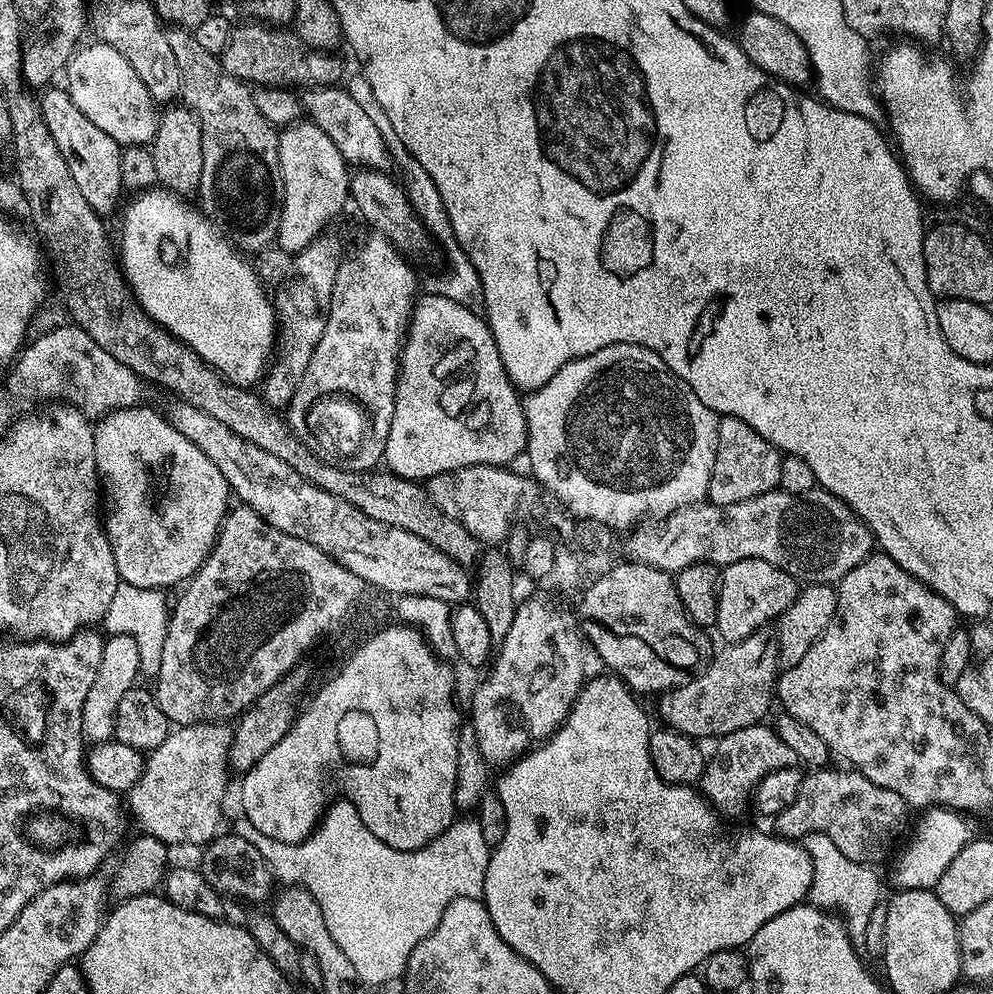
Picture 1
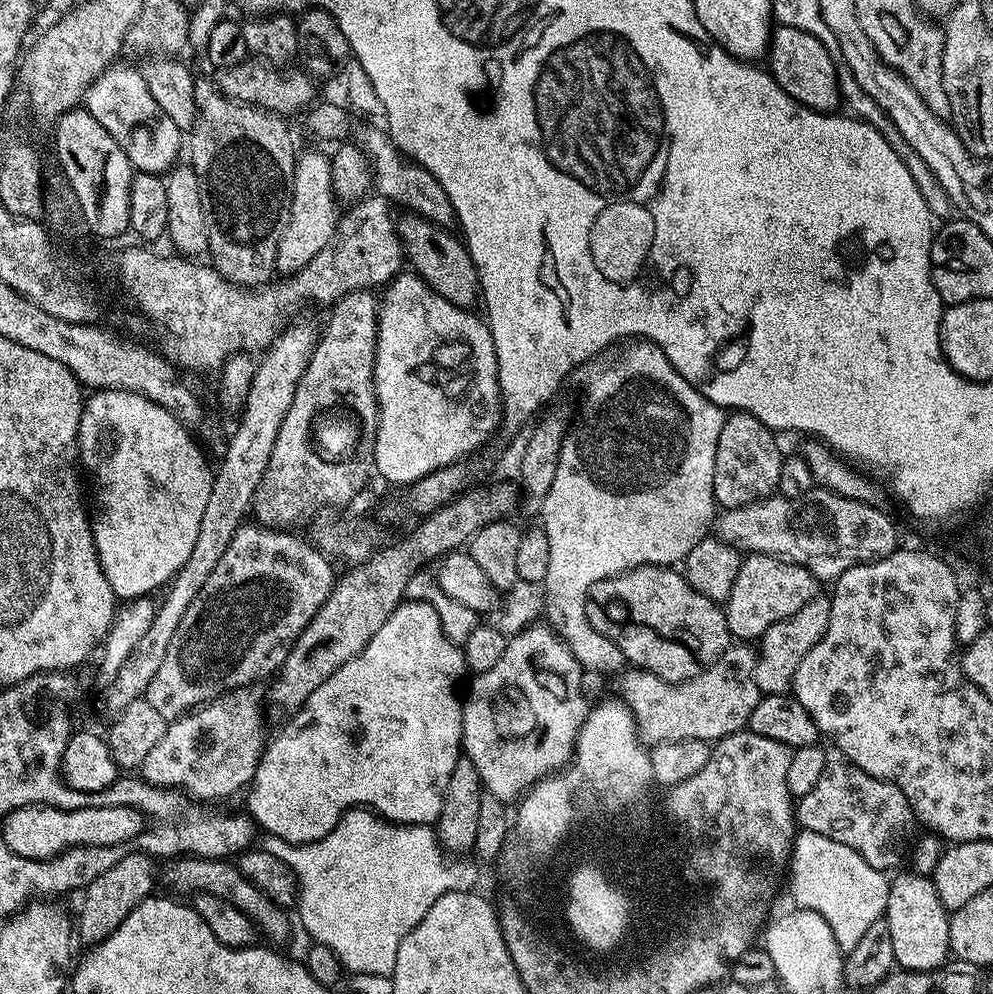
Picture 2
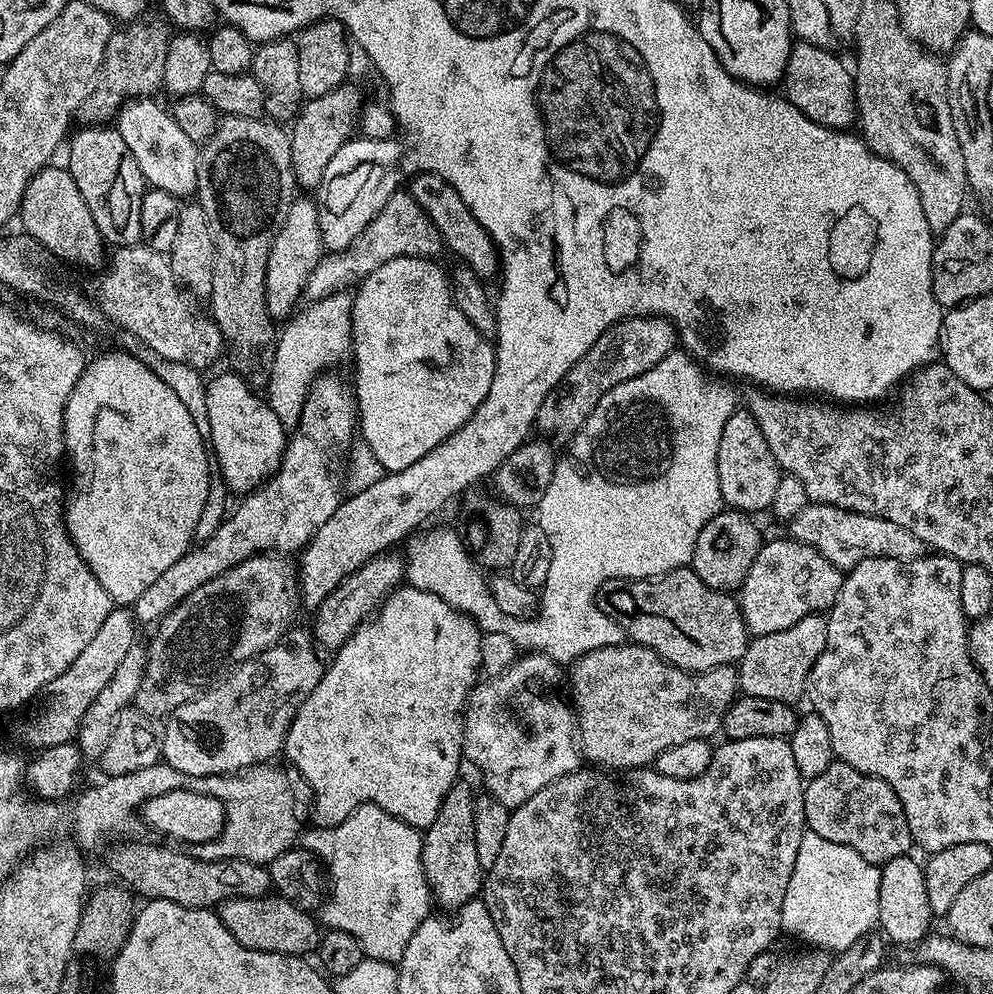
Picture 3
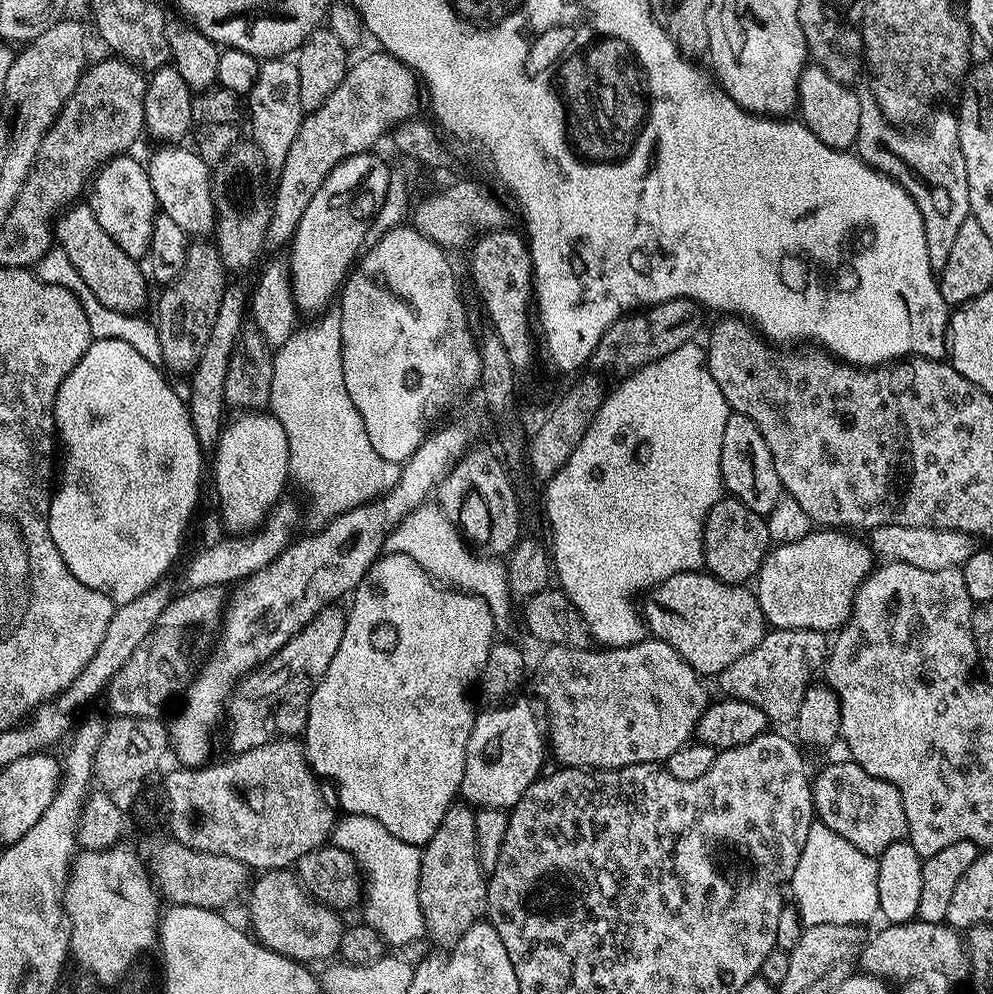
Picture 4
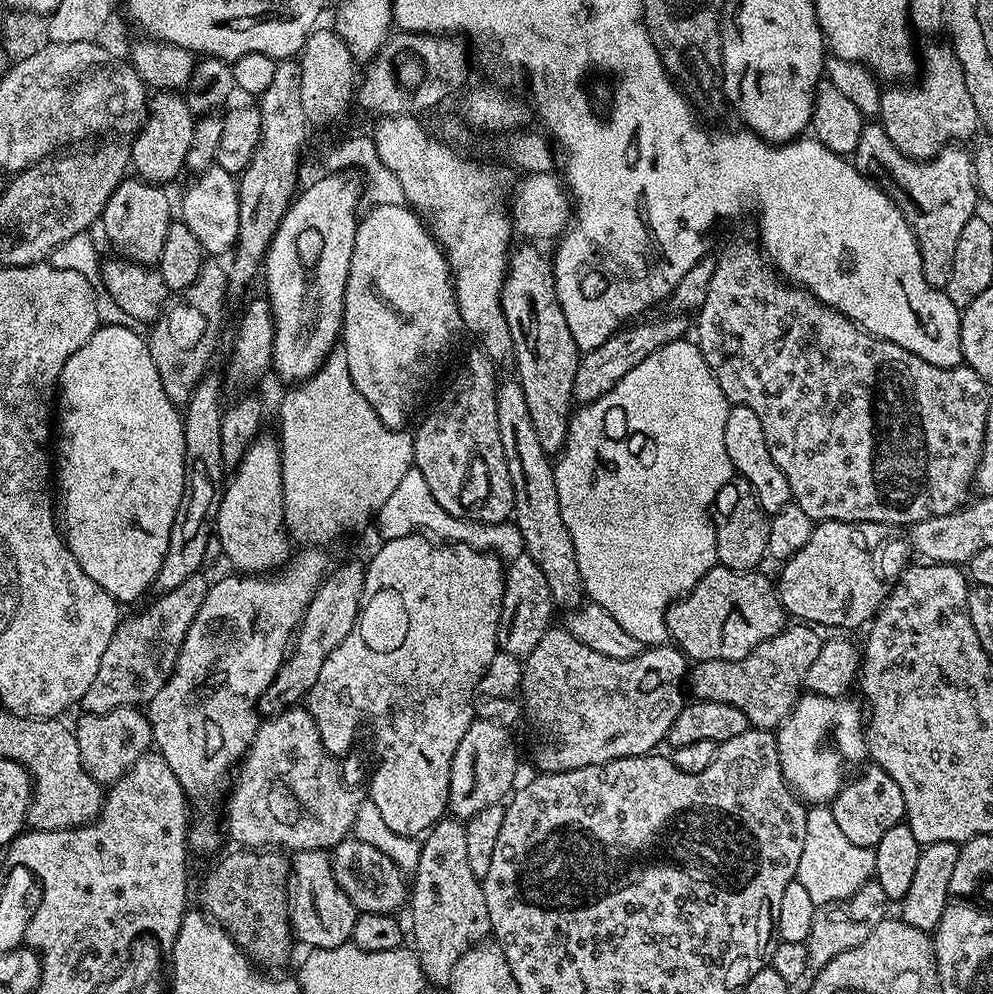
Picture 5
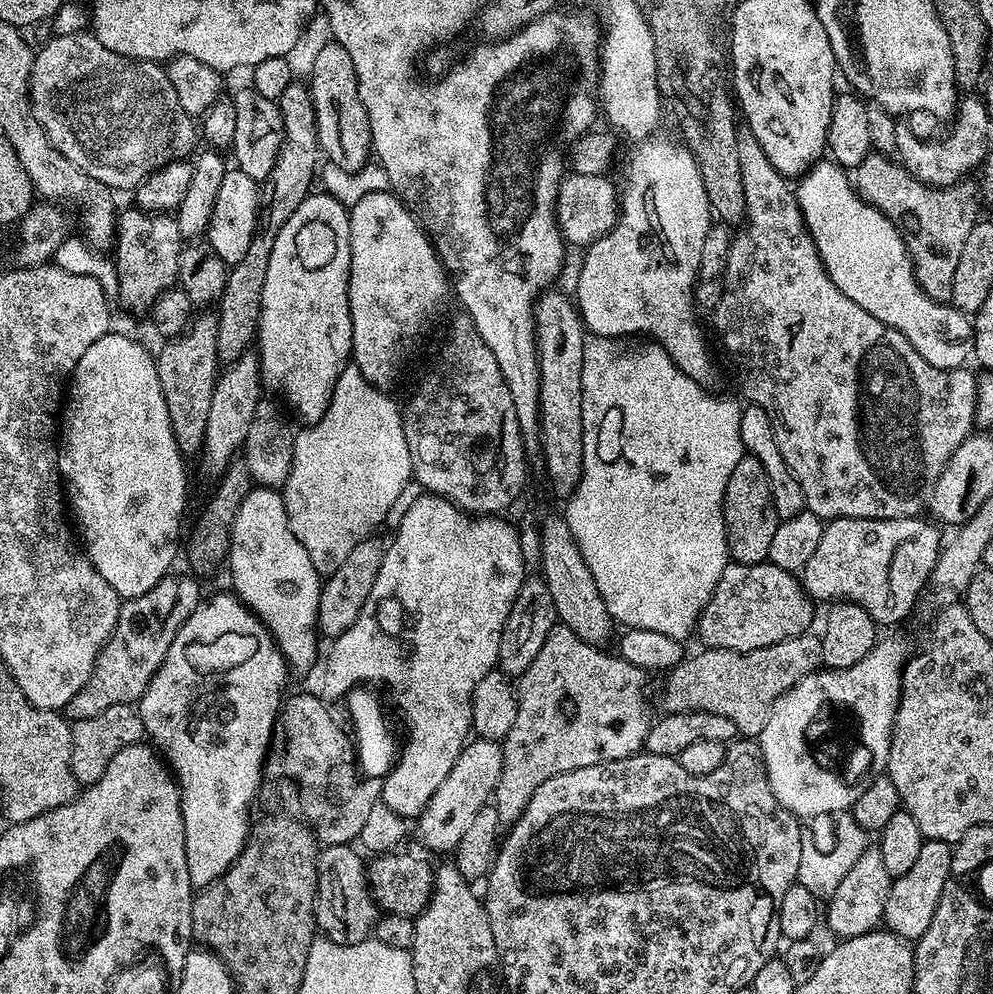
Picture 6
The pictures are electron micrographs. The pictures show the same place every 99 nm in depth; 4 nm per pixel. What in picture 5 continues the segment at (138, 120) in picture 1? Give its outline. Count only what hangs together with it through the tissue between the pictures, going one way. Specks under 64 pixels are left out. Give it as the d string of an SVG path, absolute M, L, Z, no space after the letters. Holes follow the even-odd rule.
M210 167L199 173L196 180L178 200L178 216L183 224L198 238L205 253L212 258L224 258L236 246L238 218L240 217L240 193L238 180L233 173L218 167Z

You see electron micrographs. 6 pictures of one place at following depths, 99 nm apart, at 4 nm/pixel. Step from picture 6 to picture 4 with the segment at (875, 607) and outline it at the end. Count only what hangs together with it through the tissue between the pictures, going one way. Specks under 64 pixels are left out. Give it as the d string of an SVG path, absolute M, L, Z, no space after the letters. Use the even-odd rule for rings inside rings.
M813 530L798 542L777 544L769 551L754 577L754 591L773 629L809 628L832 634L847 622L852 599L874 567L871 547L852 536L844 530Z

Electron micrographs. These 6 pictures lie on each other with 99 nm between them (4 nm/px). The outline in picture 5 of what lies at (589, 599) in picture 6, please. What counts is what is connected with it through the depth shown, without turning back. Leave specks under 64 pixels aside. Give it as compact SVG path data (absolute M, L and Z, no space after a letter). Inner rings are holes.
M501 379L496 385L498 402L498 438L502 438L502 450L506 454L506 466L510 474L510 486L514 486L514 521L522 534L524 551L546 574L550 585L553 605L564 604L565 609L575 608L584 596L580 583L578 558L574 554L574 542L558 506L556 469L549 453L542 450L538 442L538 430L530 422L530 410L526 406L526 394L522 394L519 379Z

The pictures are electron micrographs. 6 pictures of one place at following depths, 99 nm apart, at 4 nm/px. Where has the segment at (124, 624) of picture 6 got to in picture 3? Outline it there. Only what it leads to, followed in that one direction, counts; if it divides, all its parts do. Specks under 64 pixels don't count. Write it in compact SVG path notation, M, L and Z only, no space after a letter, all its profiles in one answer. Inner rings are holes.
M280 554L252 556L246 562L226 570L226 574L198 586L198 590L191 592L178 607L163 617L159 621L160 629L157 630L152 645L147 645L146 648L148 667L144 669L142 686L138 686L135 711L153 718L167 718L178 706L211 689L214 681L225 670L245 664L259 652L265 652L284 639L293 627L292 619L295 618L296 611L301 611L302 608L298 572L293 561L291 564L288 560L291 559Z

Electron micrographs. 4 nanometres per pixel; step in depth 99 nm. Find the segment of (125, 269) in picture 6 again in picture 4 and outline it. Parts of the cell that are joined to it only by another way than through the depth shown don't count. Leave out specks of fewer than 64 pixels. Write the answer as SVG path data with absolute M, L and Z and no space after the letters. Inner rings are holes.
M132 154L114 156L98 169L90 184L90 207L94 218L98 218L98 226L102 226L102 230L106 230L106 234L126 250L126 254L144 258L148 255L158 203L147 167L134 157Z

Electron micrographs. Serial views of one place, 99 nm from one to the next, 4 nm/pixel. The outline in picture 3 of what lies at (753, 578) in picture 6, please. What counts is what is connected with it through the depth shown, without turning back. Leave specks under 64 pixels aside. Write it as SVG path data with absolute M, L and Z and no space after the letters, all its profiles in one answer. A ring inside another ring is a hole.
M688 566L646 580L608 580L600 588L598 603L600 609L619 624L631 643L648 645L683 672L710 672L723 664L735 665L746 654L750 643L750 633L737 597L706 586Z

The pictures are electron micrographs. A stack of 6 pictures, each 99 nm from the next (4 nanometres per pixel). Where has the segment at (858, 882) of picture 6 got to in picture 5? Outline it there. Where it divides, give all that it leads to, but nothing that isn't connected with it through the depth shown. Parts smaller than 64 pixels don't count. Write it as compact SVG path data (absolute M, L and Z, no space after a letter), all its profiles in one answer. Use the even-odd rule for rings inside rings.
M874 878L848 899L817 907L806 941L809 969L819 970L830 962L830 958L838 958L842 950L854 950L854 946L866 942L874 926L878 926L878 922L882 922L889 915L888 907L890 901L886 890L882 890L882 886Z

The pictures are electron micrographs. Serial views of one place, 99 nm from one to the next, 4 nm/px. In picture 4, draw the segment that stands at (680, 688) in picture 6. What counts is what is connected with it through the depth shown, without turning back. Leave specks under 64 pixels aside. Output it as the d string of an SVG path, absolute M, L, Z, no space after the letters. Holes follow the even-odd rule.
M778 628L765 631L762 642L754 646L738 662L730 662L718 673L720 688L725 697L742 702L750 702L750 706L758 706L762 714L766 714L773 725L791 725L798 714L798 706L802 706L802 694L806 694L809 684L813 683L815 672L823 669L830 651L830 640L825 633L815 632L809 628Z

